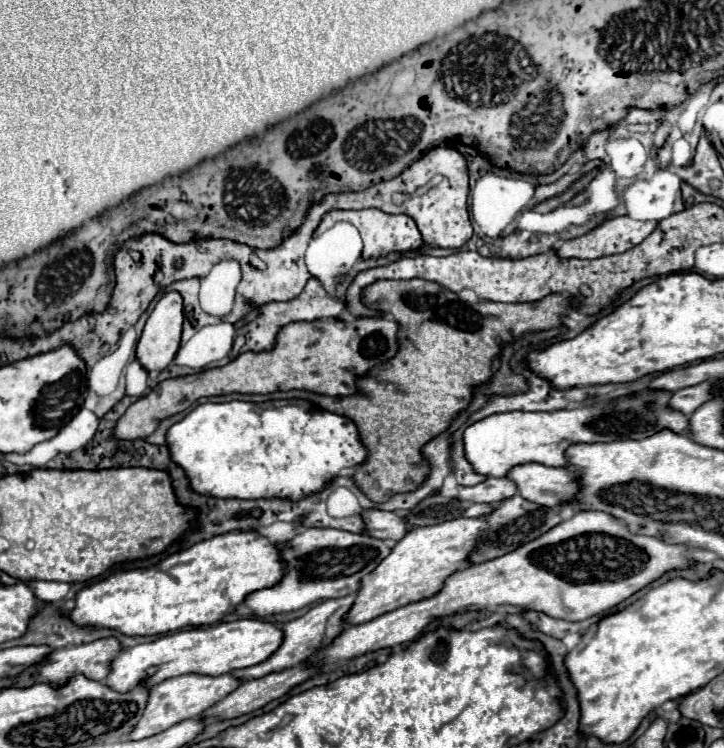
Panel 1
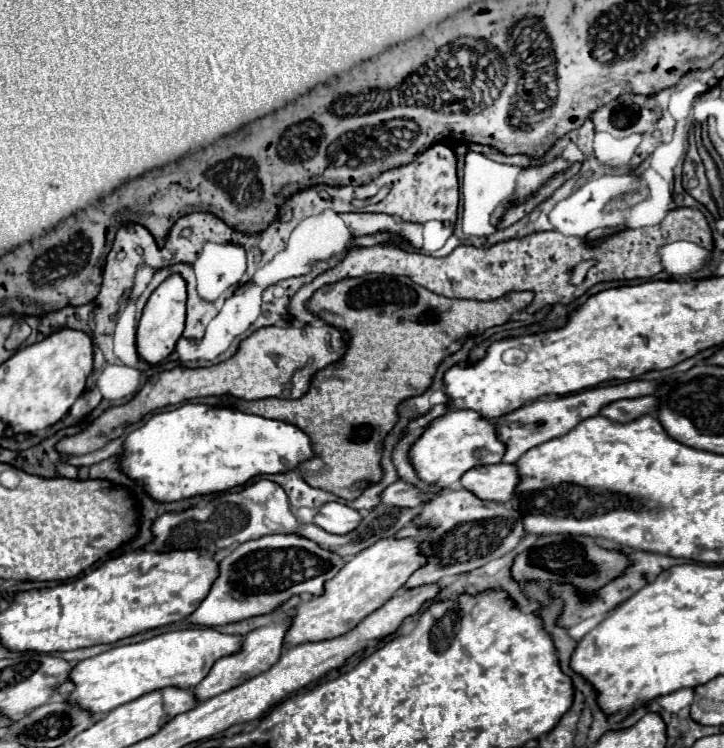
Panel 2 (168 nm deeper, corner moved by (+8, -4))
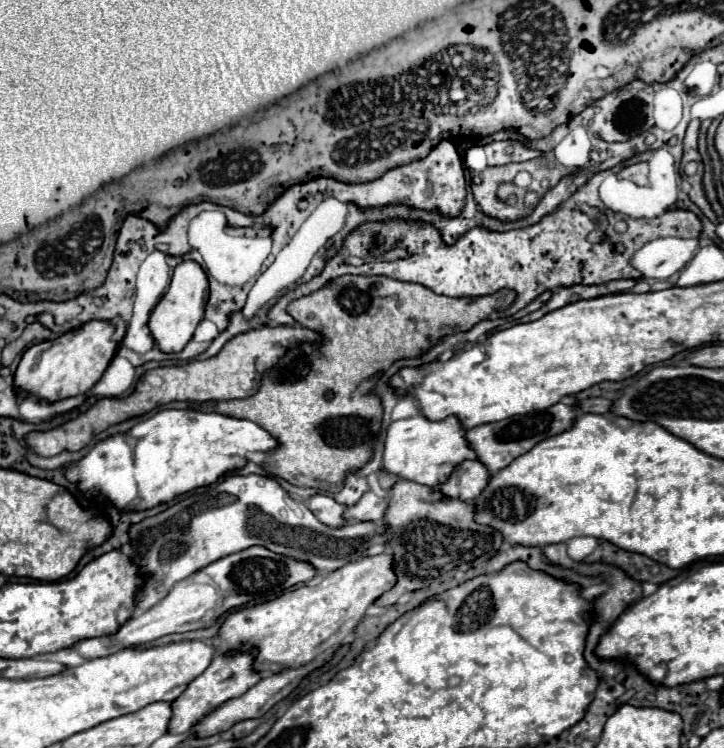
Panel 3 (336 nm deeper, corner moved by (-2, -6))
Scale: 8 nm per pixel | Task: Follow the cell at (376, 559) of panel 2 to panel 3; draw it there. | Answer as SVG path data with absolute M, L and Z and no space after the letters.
M381 553L375 557L363 557L327 573L319 585L303 585L269 603L259 603L255 607L231 613L221 625L217 649L227 651L229 647L259 647L255 669L261 673L279 673L289 667L301 667L325 651L341 645L345 637L349 637L363 621L367 607L383 593L393 589L395 583L397 573L393 555Z

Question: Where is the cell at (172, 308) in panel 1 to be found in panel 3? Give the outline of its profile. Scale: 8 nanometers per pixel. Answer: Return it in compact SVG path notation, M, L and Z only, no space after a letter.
M183 261L175 267L171 285L169 285L167 293L161 297L161 301L157 303L157 307L153 309L151 319L149 319L151 335L163 353L179 353L189 343L199 321L203 319L203 311L205 311L205 303L207 303L207 291L209 291L207 277L195 261Z

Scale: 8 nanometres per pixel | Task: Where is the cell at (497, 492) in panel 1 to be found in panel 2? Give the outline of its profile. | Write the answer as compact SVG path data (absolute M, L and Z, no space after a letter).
M395 481L393 485L381 491L379 503L387 507L417 507L417 505L421 507L429 497L431 497L429 493L421 493L419 489L405 481Z

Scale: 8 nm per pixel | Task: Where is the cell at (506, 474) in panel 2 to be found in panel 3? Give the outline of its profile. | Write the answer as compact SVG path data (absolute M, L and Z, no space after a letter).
M463 461L451 475L451 479L437 489L443 491L443 495L453 499L475 499L481 495L481 491L487 487L491 473L487 467L483 467L481 461Z

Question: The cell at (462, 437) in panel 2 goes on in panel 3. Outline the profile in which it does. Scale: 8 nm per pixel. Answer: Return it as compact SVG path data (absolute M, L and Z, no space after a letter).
M455 415L439 423L429 421L427 417L393 421L387 429L383 469L409 481L417 481L429 487L443 485L453 475L455 467L467 459L477 459L477 453L473 451L471 443L467 443L467 429Z

